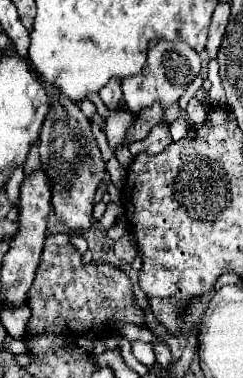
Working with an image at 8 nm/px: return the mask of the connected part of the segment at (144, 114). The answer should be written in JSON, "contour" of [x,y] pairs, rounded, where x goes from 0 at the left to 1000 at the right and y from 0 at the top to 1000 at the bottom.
{"contour":[[[630,272],[621,283],[580,288],[572,299],[547,304],[547,331],[531,336],[531,347],[514,357],[514,384],[597,368],[613,357],[621,336],[638,336],[663,320],[671,320],[671,283],[654,272]]]}

